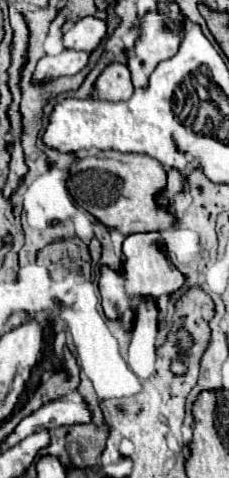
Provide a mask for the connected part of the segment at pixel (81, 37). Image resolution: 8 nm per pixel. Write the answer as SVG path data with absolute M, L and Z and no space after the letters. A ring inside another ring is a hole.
M95 16L81 18L73 26L65 26L63 44L71 50L95 50L107 38L107 20Z

